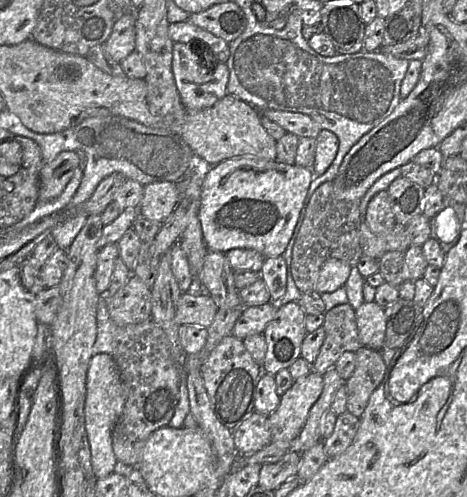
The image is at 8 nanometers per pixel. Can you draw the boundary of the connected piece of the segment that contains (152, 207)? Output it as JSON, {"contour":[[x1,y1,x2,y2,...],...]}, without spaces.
{"contour":[[150,183,144,186,139,213,148,220,162,224,171,216,181,199,181,188,175,183]]}

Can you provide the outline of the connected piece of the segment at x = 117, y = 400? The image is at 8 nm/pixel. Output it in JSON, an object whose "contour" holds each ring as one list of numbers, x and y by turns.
{"contour":[[95,354,89,363,84,404,85,428,91,454,94,477,103,479,114,473,118,462,112,448,112,432,122,414,126,390,114,358,110,354]]}

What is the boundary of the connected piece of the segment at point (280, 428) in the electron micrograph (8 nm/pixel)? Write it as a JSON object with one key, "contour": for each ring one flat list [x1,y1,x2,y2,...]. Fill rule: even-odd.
{"contour":[[311,371,280,397,278,408,268,416,272,442,292,441,299,435,323,387,323,376]]}

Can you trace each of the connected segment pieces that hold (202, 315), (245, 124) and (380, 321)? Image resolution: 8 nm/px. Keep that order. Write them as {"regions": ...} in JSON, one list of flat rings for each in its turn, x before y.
{"regions":[[[205,291,182,293,176,308,179,325,207,328,213,322,219,307]],[[230,94,225,95,209,108,187,111,181,129,176,134,207,165,213,166,240,156,251,156,264,160,276,159,276,141,261,125,260,112]],[[365,302,356,309,356,322,363,346,381,350,386,336,385,308,374,302]]]}

